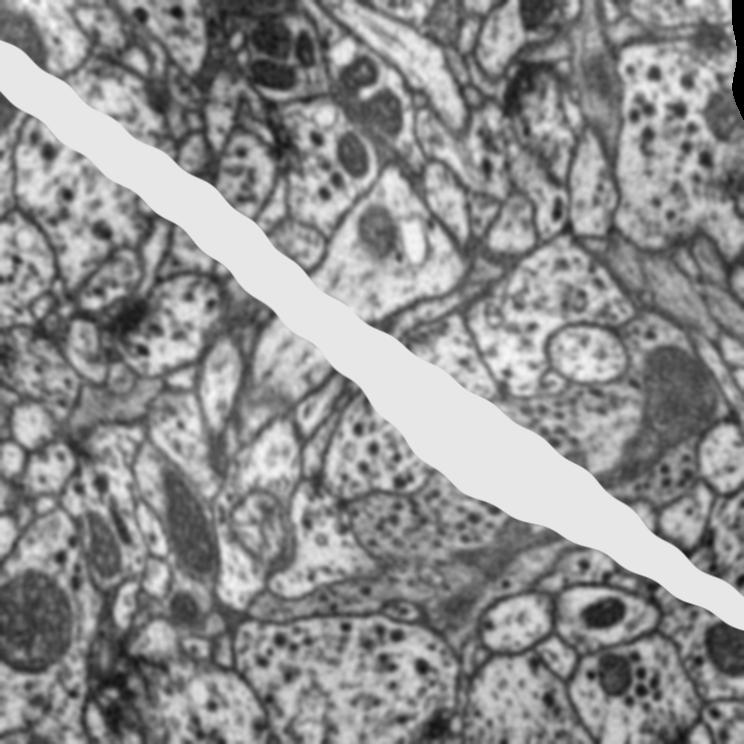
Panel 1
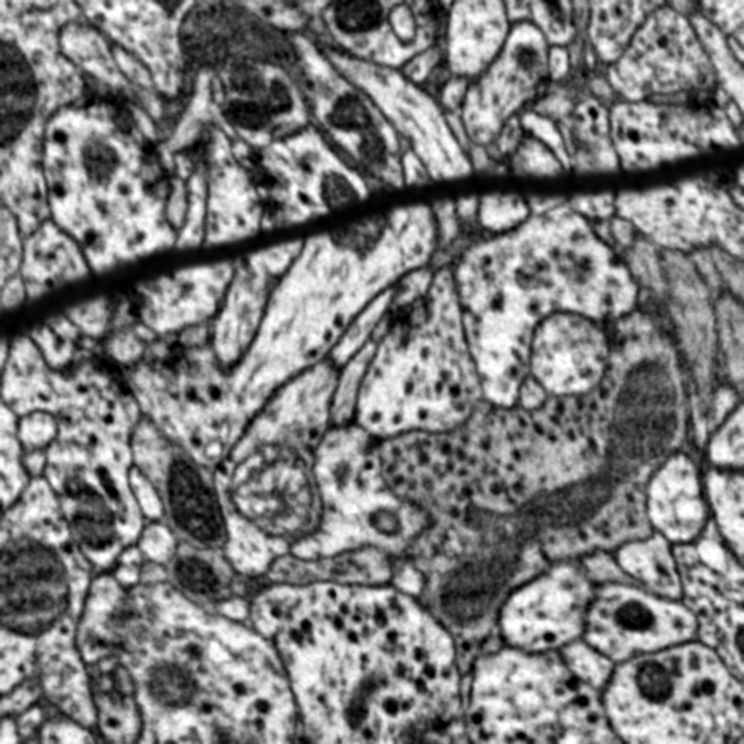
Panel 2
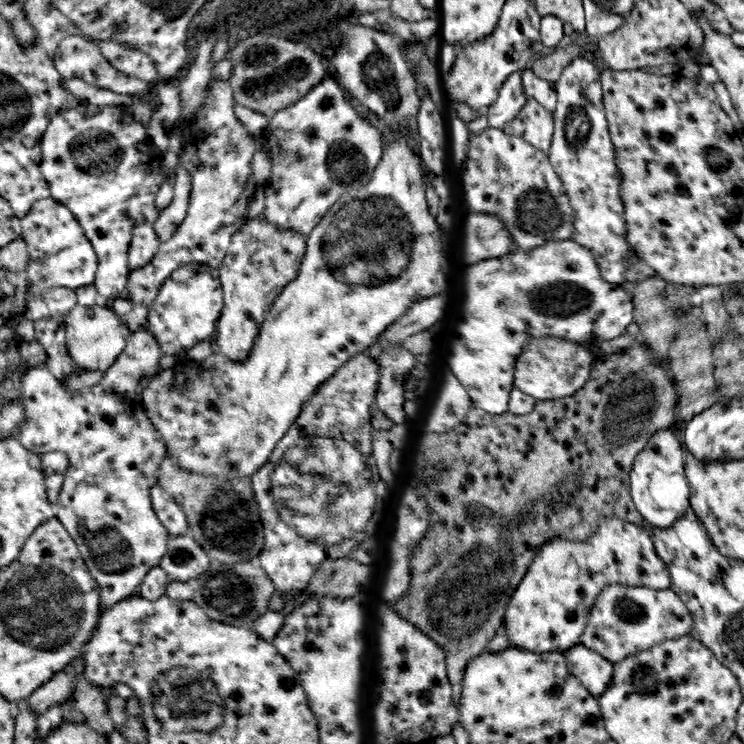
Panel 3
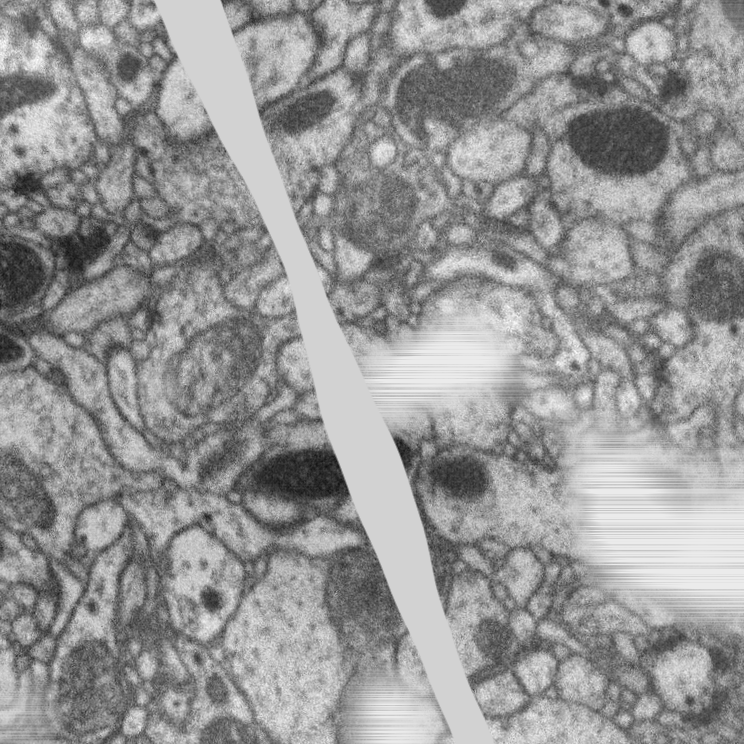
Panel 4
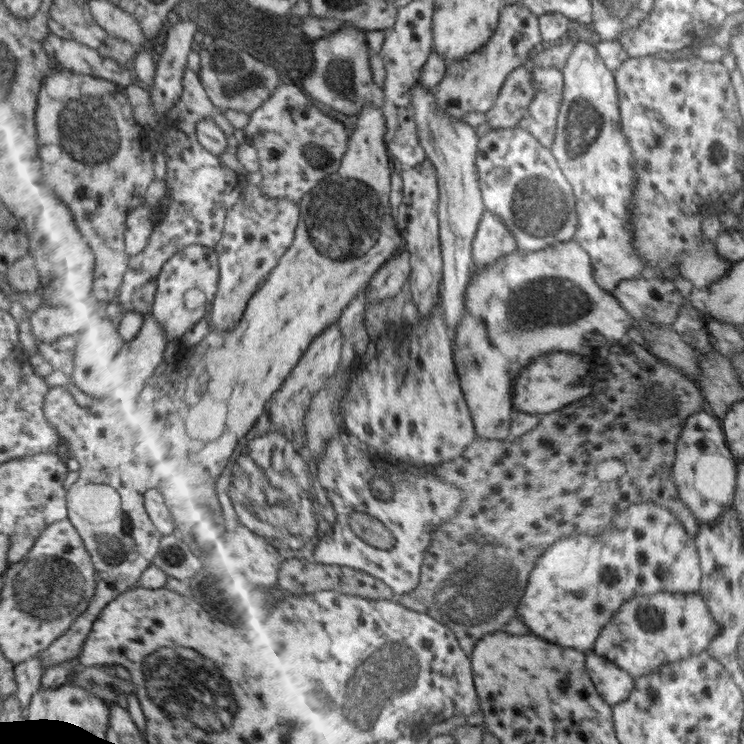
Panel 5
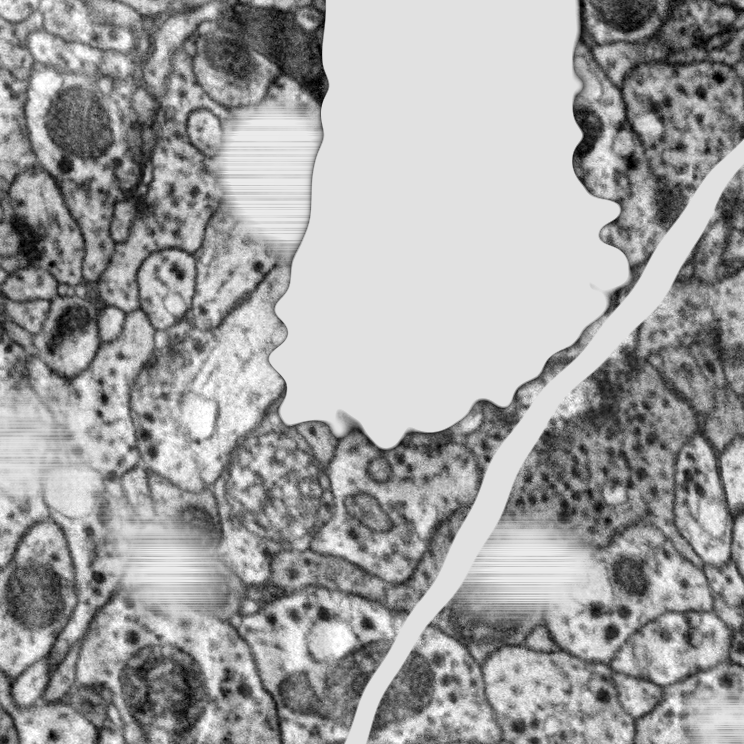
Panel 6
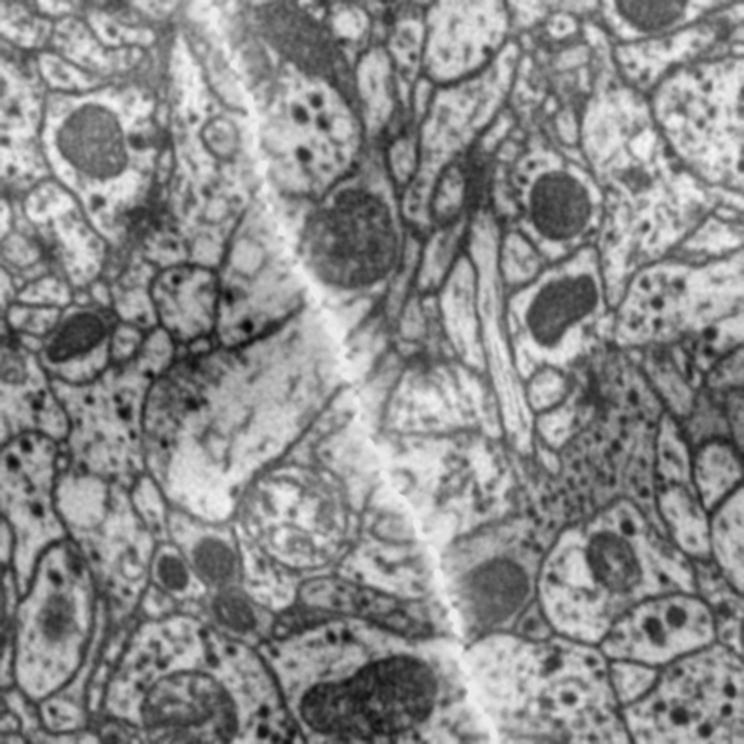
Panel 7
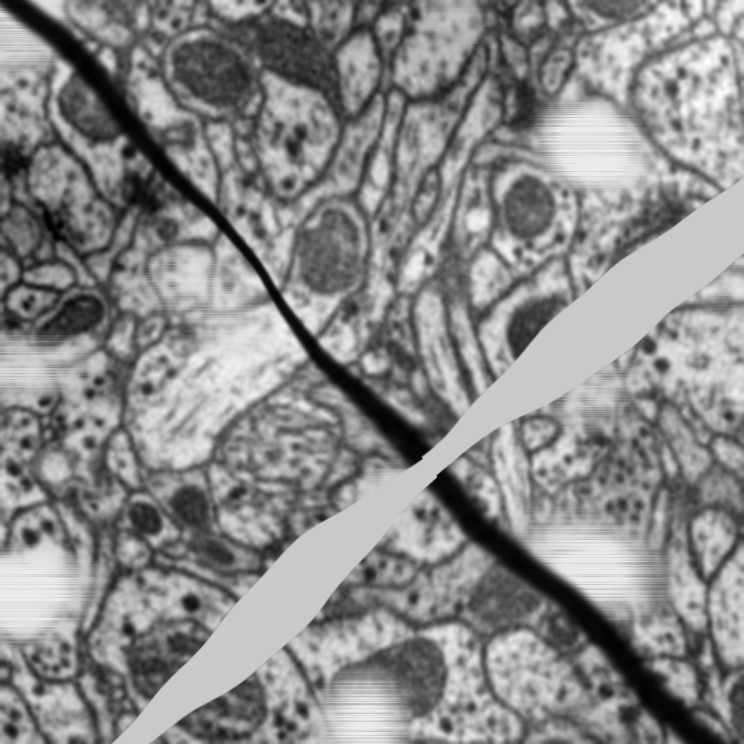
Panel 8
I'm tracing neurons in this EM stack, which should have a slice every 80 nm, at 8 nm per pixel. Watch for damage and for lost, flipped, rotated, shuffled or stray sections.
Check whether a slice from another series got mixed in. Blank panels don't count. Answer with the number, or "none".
4

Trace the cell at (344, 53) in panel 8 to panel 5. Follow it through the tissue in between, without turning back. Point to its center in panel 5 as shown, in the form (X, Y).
(198, 408)

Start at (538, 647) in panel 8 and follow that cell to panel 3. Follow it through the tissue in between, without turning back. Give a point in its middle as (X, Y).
(527, 720)

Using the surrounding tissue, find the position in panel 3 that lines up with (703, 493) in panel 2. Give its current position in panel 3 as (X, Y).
(682, 471)

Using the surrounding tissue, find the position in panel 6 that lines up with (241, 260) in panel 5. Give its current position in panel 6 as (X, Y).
(219, 274)

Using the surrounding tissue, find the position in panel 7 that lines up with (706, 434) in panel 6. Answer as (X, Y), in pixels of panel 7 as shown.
(680, 423)

